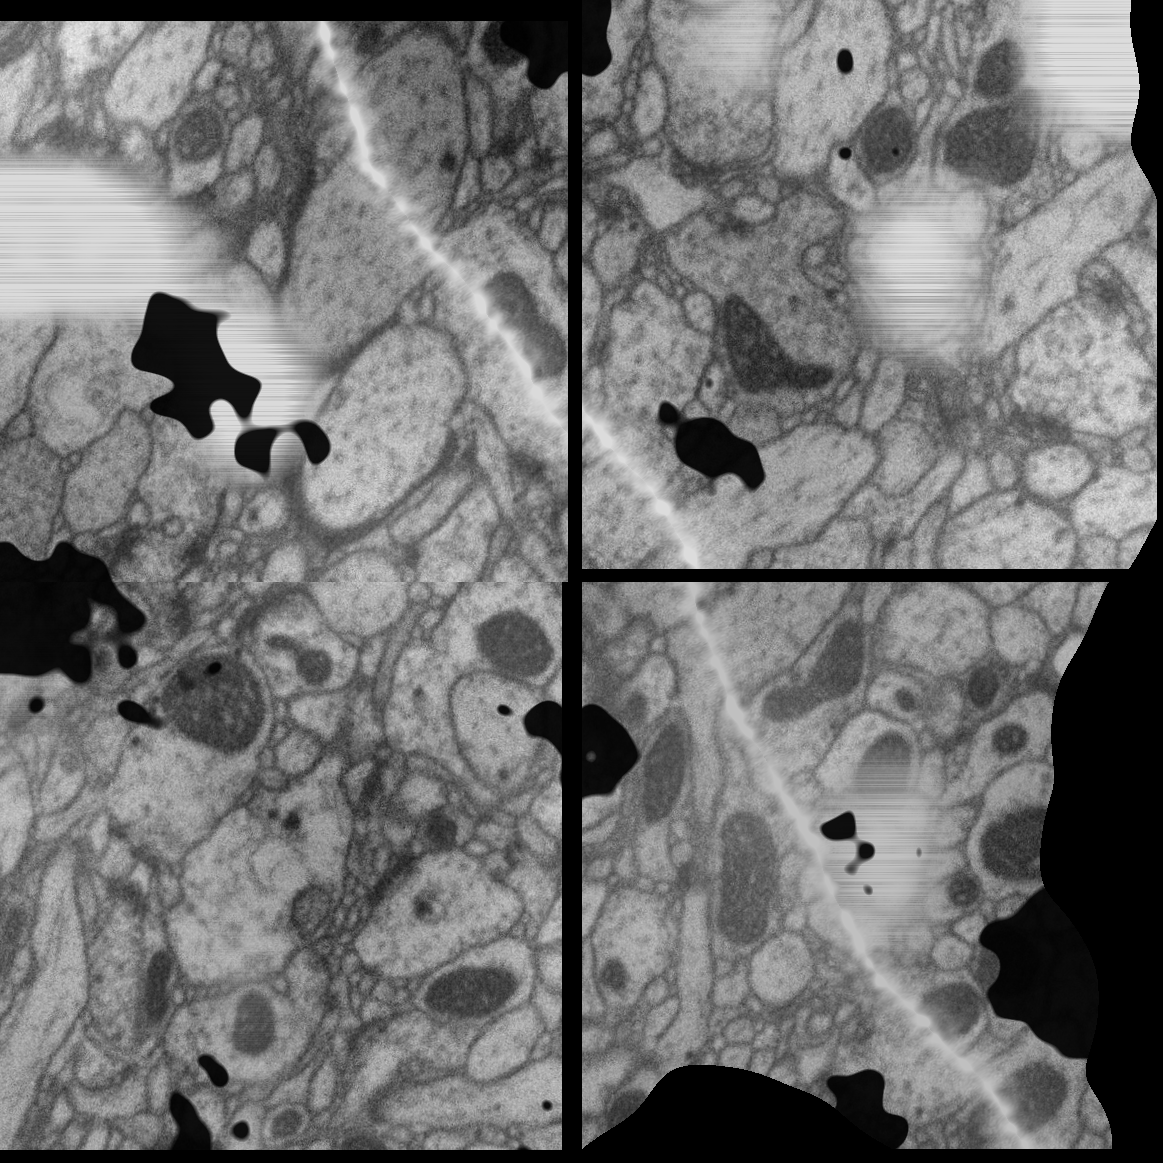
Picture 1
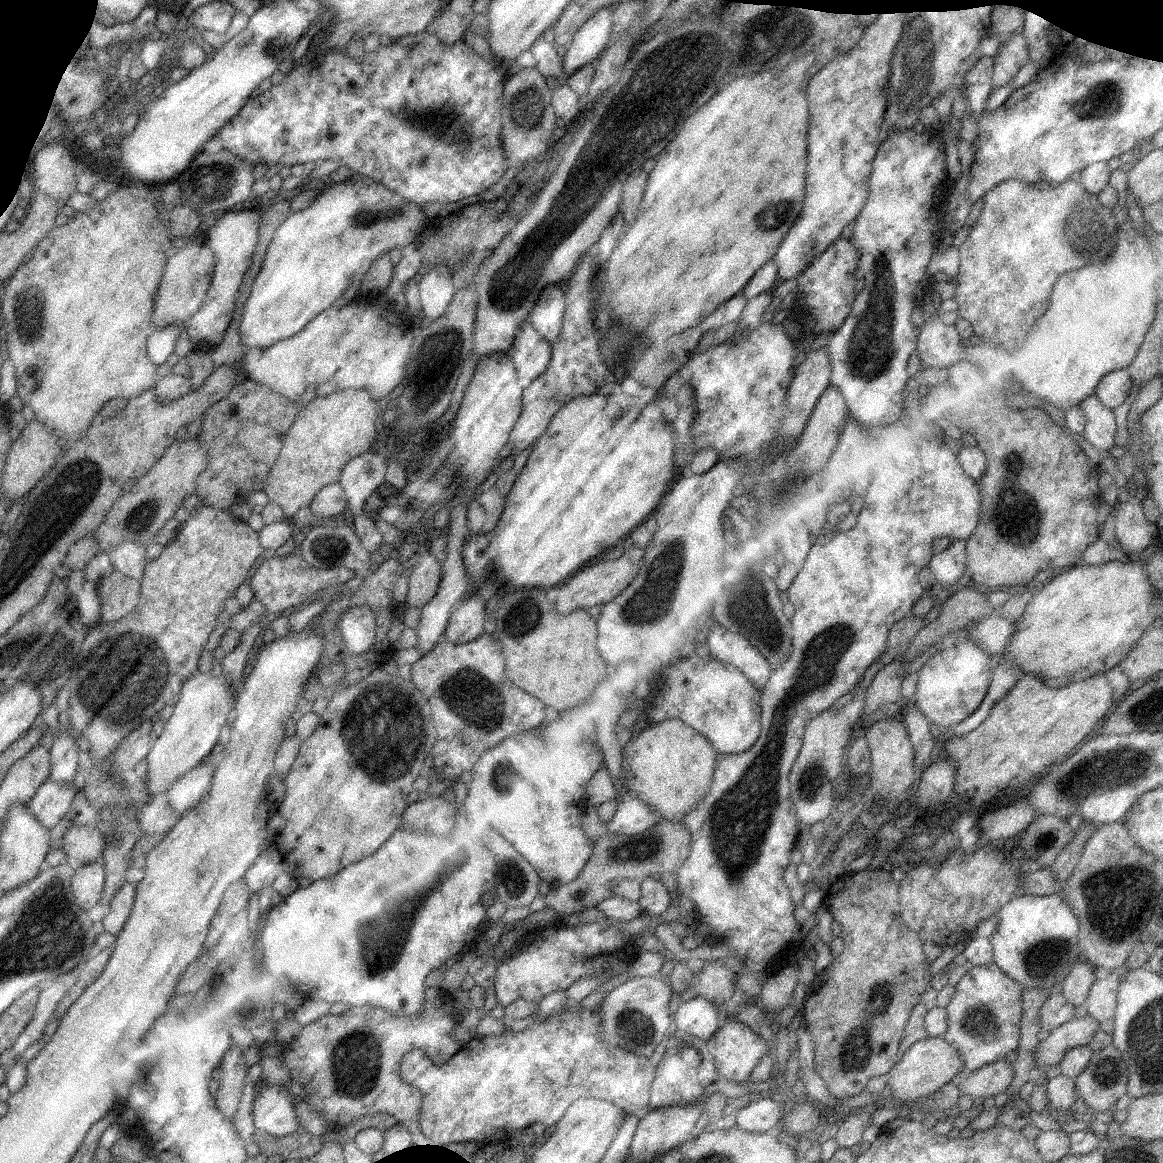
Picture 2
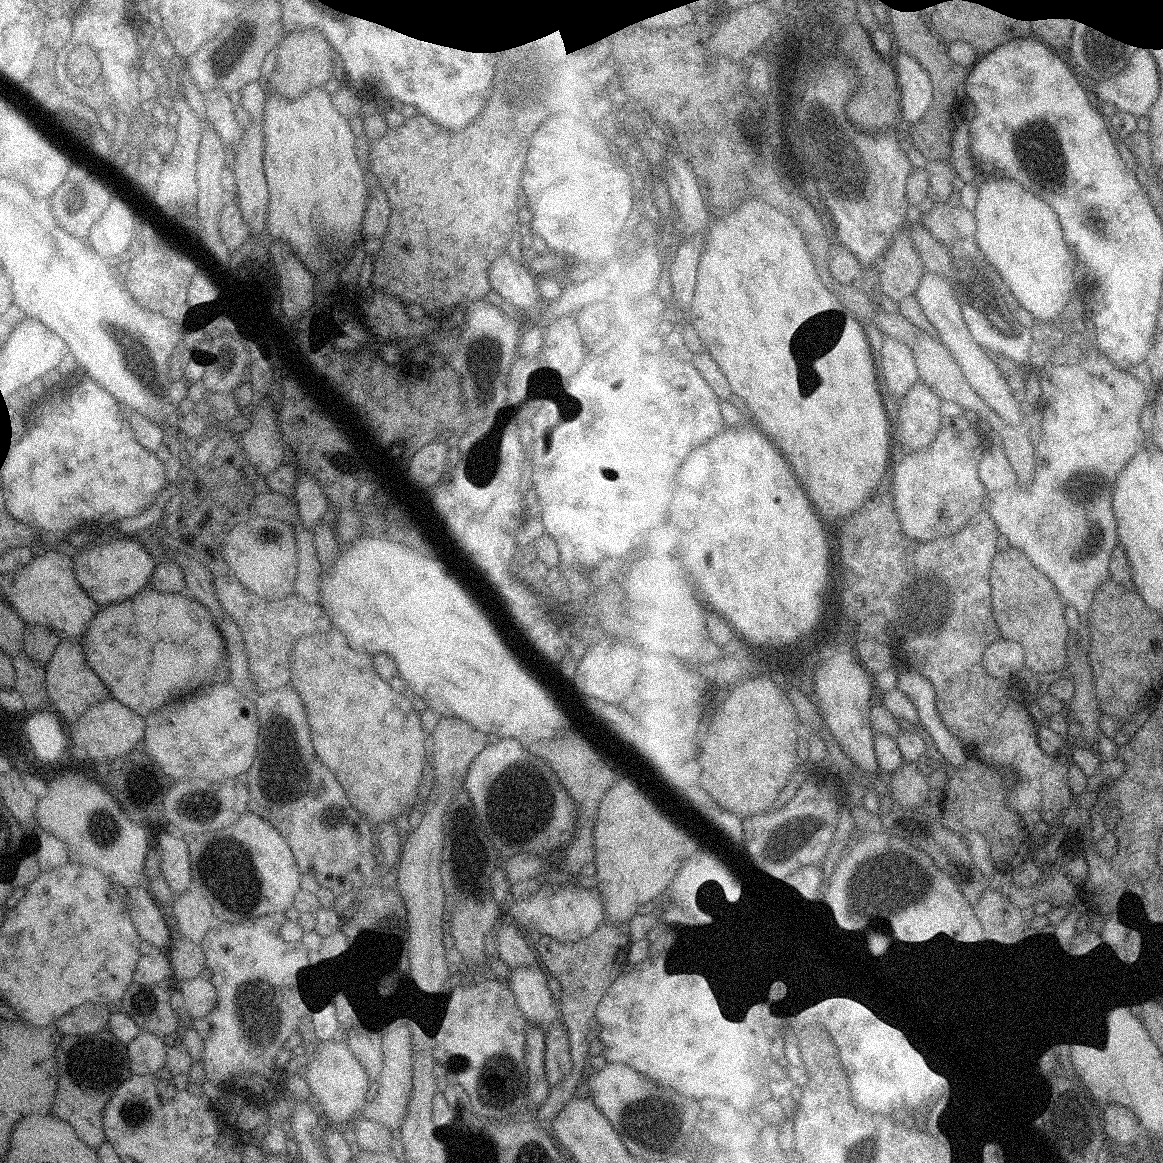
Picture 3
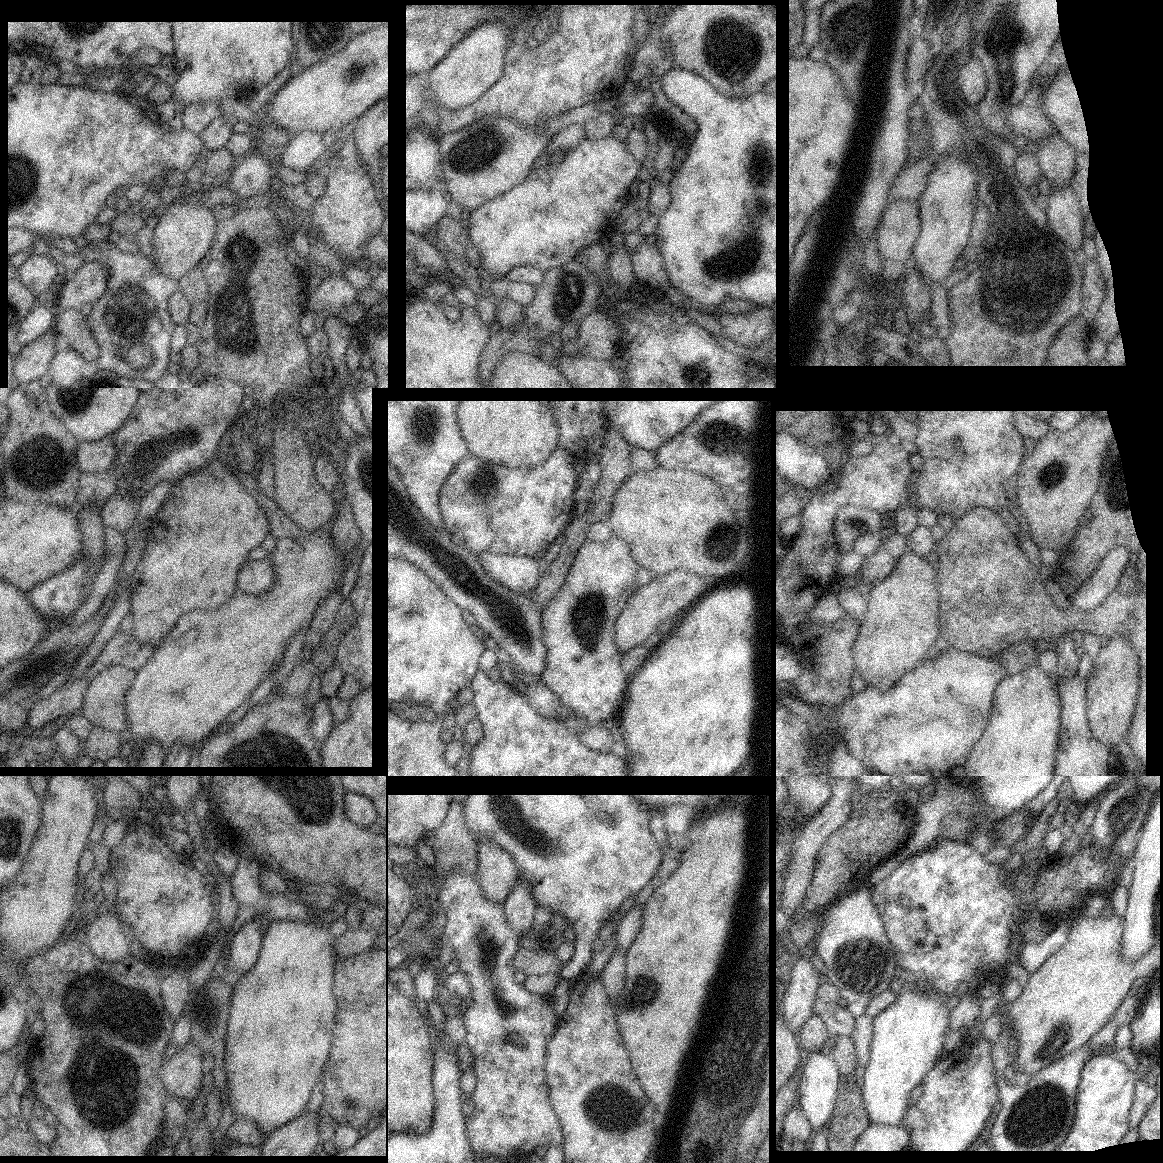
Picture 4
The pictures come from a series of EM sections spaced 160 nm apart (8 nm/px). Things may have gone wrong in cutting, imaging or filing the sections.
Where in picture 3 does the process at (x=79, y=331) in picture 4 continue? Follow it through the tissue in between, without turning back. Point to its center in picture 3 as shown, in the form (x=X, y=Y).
(x=187, y=961)

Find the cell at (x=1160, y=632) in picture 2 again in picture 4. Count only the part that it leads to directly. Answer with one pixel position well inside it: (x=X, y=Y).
(x=102, y=702)

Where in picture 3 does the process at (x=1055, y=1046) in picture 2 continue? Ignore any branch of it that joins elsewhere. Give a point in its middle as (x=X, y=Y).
(x=147, y=920)

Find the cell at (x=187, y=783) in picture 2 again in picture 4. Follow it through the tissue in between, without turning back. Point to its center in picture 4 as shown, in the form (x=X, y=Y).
(x=896, y=234)

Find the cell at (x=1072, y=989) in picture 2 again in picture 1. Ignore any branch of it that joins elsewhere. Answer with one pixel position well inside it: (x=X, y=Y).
(x=932, y=781)

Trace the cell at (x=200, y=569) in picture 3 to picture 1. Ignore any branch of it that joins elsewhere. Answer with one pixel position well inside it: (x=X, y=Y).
(x=926, y=536)

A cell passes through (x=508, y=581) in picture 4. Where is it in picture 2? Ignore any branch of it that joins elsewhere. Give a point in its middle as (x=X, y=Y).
(x=727, y=647)

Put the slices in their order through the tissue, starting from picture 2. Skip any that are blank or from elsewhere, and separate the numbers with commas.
2, 4, 1, 3

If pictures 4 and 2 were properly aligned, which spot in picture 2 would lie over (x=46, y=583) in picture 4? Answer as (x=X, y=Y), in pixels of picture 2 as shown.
(x=1156, y=779)

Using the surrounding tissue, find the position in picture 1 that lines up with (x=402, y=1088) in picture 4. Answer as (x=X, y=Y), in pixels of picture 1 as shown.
(x=697, y=56)

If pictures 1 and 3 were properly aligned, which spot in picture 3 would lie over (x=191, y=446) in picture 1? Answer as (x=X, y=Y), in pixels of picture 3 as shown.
(x=956, y=588)

